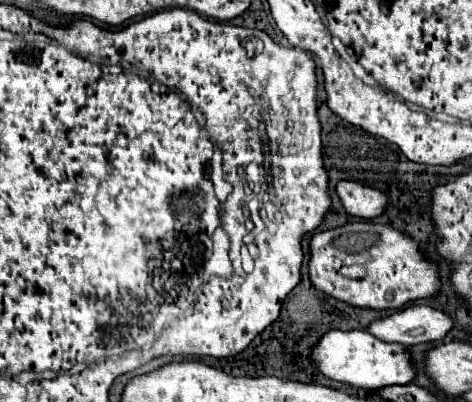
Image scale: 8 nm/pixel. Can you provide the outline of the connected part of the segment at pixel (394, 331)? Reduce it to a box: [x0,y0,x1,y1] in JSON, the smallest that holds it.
[368,305,452,347]

